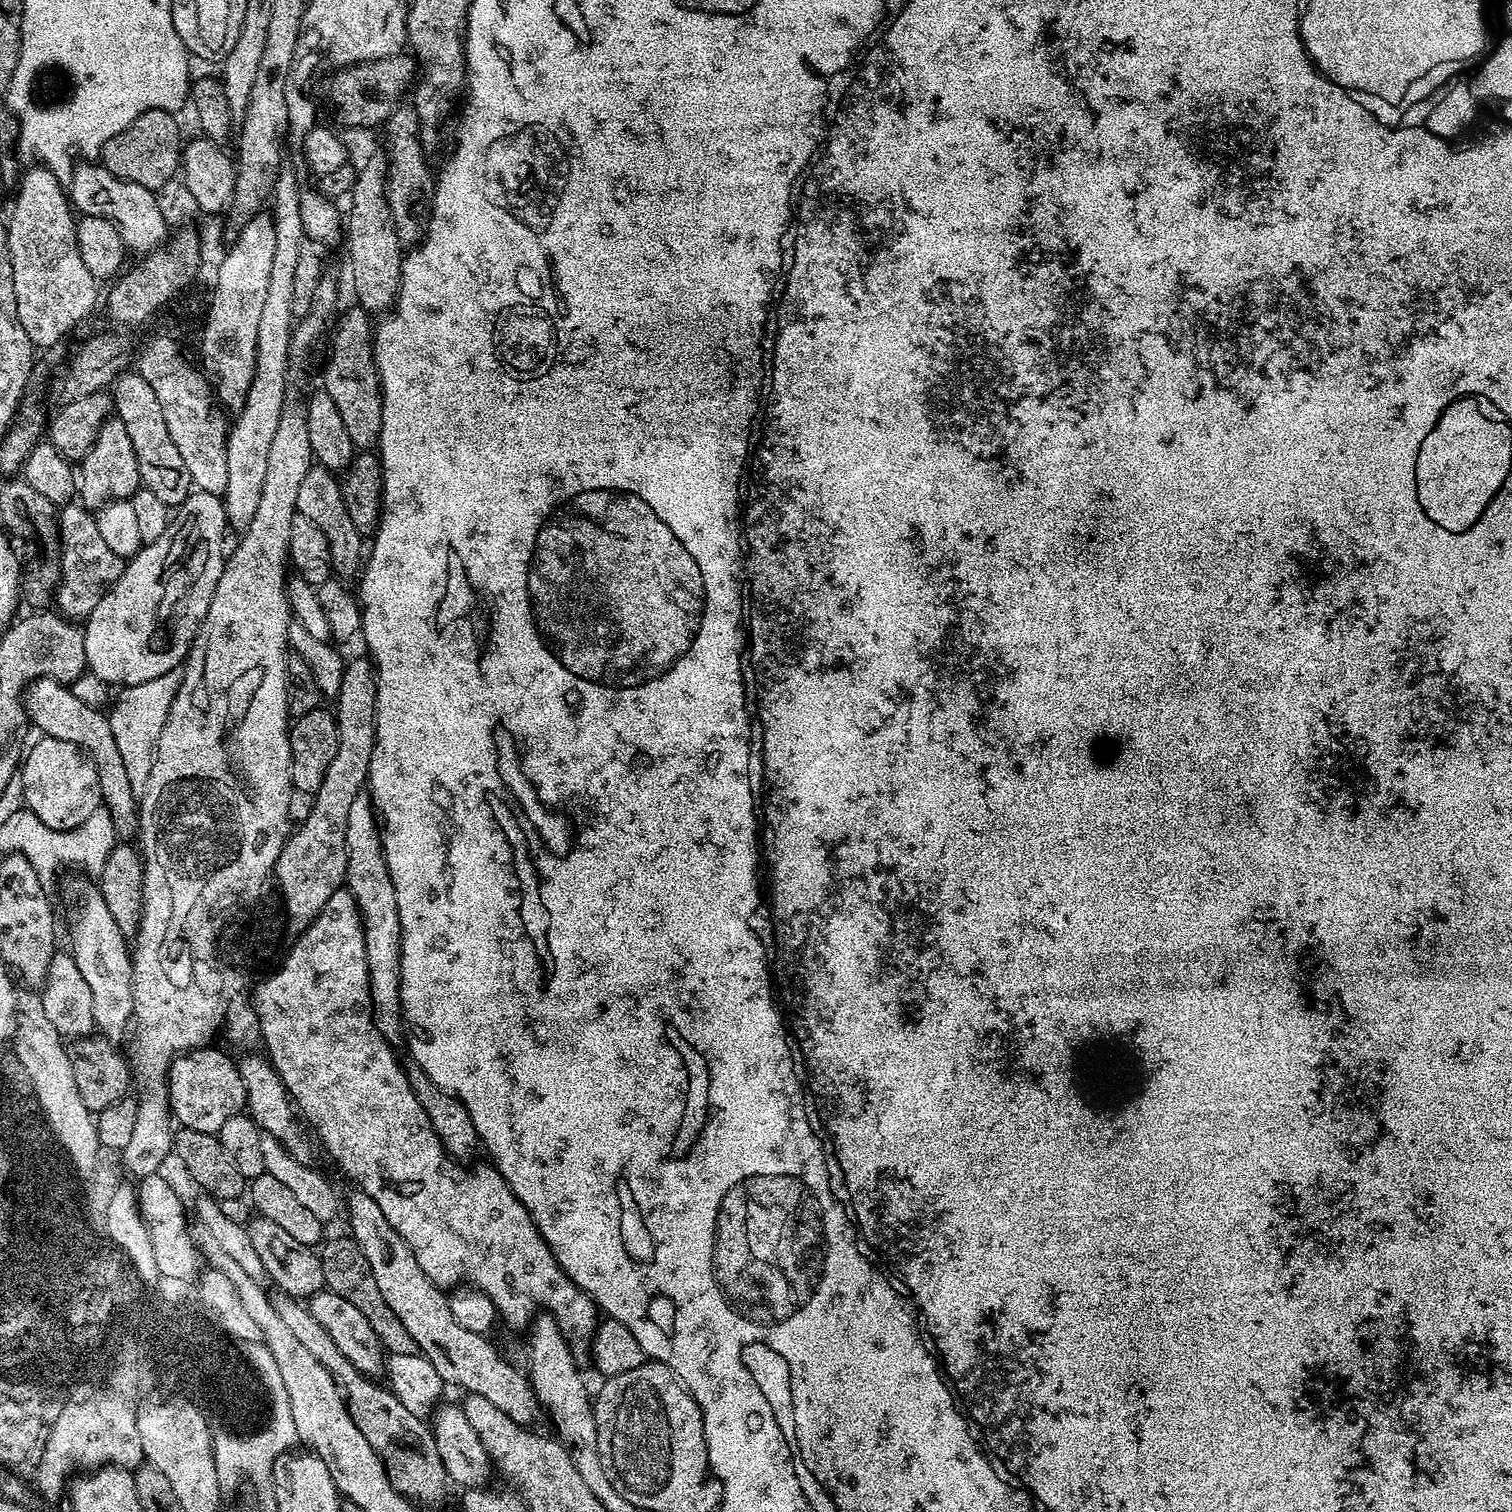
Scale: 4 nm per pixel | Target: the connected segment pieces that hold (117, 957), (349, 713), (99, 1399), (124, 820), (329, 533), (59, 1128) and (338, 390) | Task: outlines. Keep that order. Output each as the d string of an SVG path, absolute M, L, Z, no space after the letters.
M91 879L68 880L64 884L64 896L76 904L72 908L72 947L70 953L77 963L79 973L86 978L93 999L93 1022L95 1031L107 1040L120 1042L124 1031L129 1031L132 1024L132 953L129 941L118 930L118 922L114 922L110 910L106 910L106 902L102 902L102 894Z
M349 659L344 666L342 686L334 698L334 715L338 726L338 750L329 768L322 778L322 786L311 797L312 809L309 810L300 828L289 835L283 846L282 854L274 869L274 878L278 880L284 906L288 916L288 924L294 934L304 931L312 923L314 917L325 908L326 902L338 892L344 884L346 872L346 817L350 814L350 806L354 798L365 791L370 770L370 754L374 754L376 741L376 665L371 659Z
M120 1372L120 1384L116 1384L116 1388L104 1388L100 1396L76 1396L70 1406L64 1406L63 1414L57 1420L51 1421L39 1453L40 1465L36 1468L36 1488L46 1499L56 1500L60 1495L63 1497L69 1487L70 1477L77 1470L95 1470L104 1465L135 1470L145 1463L142 1437L136 1436L138 1420L132 1420L132 1396L136 1396L136 1388L124 1388L124 1384L128 1384L128 1372Z
M42 677L33 681L23 689L23 706L29 721L41 728L44 736L62 742L74 742L94 762L98 770L98 786L100 798L113 818L113 830L121 841L128 842L137 835L140 814L138 811L138 795L131 789L129 775L126 774L125 763L122 762L121 751L114 740L109 717L101 709L86 706L82 698L72 693L69 685Z
M314 466L302 478L302 487L298 489L296 499L296 511L299 515L310 518L322 534L326 534L326 542L330 542L330 558L332 559L333 573L341 581L355 581L362 568L362 556L360 560L360 541L362 535L355 529L350 520L350 514L346 510L346 502L343 500L341 481L326 468Z
M30 990L24 992L17 997L17 1026L20 1036L17 1037L16 1046L32 1080L40 1082L42 1114L53 1126L53 1134L58 1135L69 1163L78 1172L88 1172L97 1164L99 1154L102 1154L95 1117L81 1100L78 1086L75 1085L71 1053L46 1017L40 996Z
M351 306L339 313L340 321L332 332L332 353L328 356L328 365L324 368L323 391L334 398L338 410L342 413L342 422L356 443L357 449L372 450L377 447L382 430L382 394L380 393L380 375L376 369L376 359L372 350L374 324L370 313L359 306Z

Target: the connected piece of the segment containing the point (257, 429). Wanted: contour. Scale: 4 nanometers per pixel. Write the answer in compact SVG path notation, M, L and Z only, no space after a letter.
M288 158L281 159L272 195L274 210L270 214L275 222L274 259L265 305L262 306L261 321L258 324L254 380L251 382L250 390L247 391L246 402L235 417L237 420L231 425L228 436L227 488L222 494L222 499L231 531L243 532L253 521L258 502L261 501L271 443L274 442L274 433L278 430L278 419L281 418L284 405L285 386L288 383L289 338L294 327L295 267L298 266L299 251L306 239L302 226L301 191L302 185L298 182L293 162Z

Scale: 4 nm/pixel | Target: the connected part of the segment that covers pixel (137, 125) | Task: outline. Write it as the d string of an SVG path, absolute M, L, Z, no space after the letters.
M146 110L146 114L134 118L134 122L130 122L122 134L114 134L114 138L104 144L104 168L126 182L138 182L138 186L153 190L166 187L171 182L172 175L180 172L182 139L180 140L180 124L176 119L173 113L166 110Z

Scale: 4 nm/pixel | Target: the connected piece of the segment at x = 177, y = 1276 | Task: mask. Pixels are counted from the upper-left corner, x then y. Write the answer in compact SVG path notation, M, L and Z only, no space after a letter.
M155 1172L143 1177L136 1188L136 1197L142 1222L146 1222L146 1230L150 1230L150 1242L154 1246L154 1258L158 1262L160 1276L169 1276L172 1280L188 1280L196 1275L199 1277L202 1272L201 1251L194 1239L193 1229L190 1226L188 1229L184 1204L179 1194L168 1185L164 1174Z

